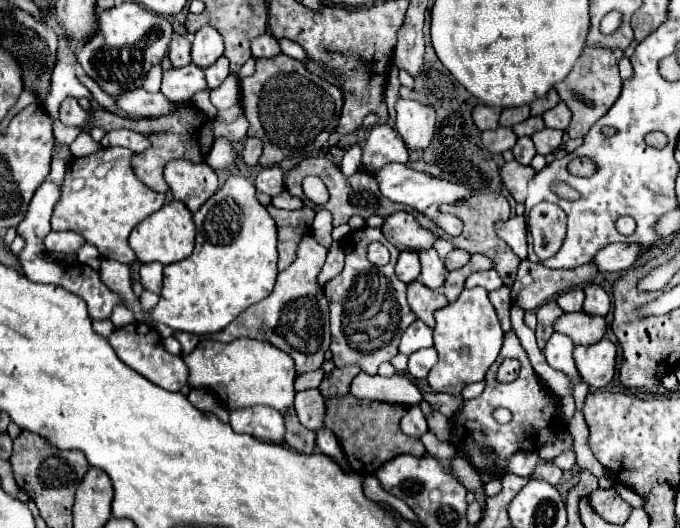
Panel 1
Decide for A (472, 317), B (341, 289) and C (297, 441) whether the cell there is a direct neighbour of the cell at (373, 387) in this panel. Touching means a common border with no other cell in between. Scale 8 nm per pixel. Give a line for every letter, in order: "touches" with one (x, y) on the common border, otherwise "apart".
A: touches (410, 377)
B: touches (368, 374)
C: apart

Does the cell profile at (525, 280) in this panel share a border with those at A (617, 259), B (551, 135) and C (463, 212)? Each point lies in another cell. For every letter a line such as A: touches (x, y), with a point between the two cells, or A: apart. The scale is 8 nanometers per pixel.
A: touches (595, 267)
B: apart
C: touches (516, 272)

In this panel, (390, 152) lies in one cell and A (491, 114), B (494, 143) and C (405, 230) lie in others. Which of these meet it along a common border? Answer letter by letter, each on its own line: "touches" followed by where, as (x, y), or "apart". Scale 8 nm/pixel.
A: apart
B: apart
C: apart

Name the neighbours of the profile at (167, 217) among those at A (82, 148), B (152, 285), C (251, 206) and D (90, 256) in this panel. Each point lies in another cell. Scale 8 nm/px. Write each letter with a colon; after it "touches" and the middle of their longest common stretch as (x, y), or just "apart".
A: apart
B: touches (152, 260)
C: touches (194, 241)
D: apart

